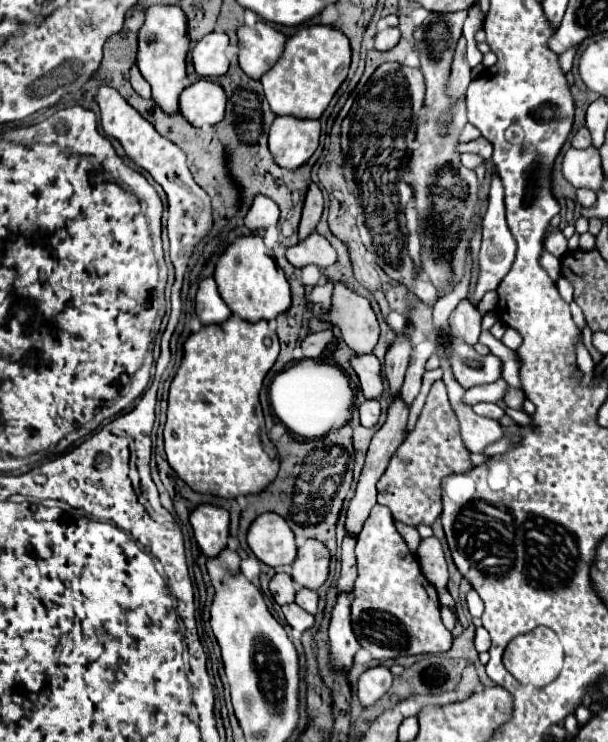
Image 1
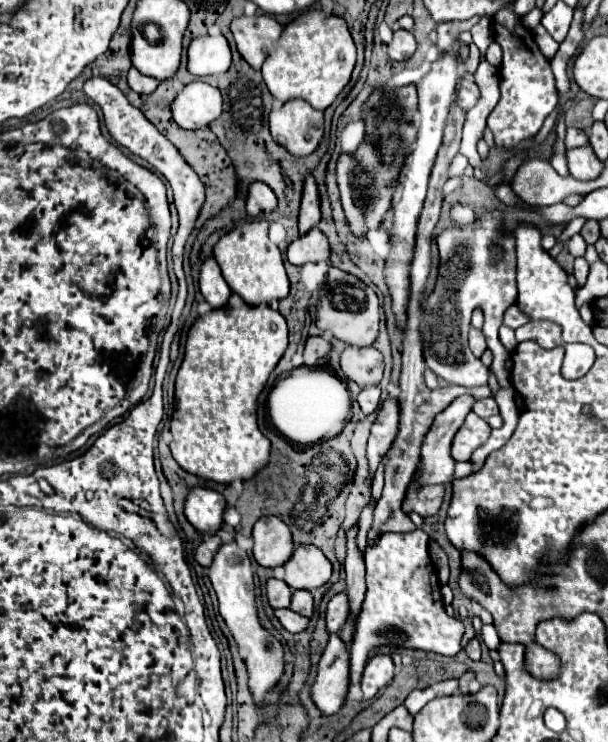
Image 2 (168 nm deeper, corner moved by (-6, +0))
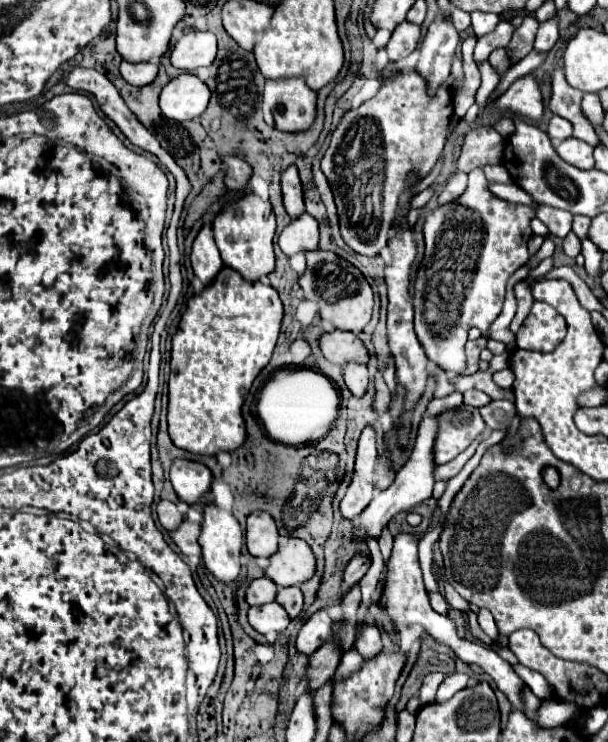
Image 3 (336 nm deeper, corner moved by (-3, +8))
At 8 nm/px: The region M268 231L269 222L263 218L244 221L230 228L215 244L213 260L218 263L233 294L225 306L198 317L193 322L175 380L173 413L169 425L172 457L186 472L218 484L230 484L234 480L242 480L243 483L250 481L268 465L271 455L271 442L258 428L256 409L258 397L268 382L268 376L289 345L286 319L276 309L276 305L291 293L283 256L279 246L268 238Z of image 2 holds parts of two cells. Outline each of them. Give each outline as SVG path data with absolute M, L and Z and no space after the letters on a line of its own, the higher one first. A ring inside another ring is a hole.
M263 218L241 222L230 228L229 232L214 246L213 260L218 263L230 291L240 296L250 307L266 304L276 307L280 300L289 296L290 282L279 246L268 238L269 222Z
M231 294L228 303L219 308L219 310L213 310L205 316L198 317L193 325L190 327L188 332L188 339L186 340L184 357L178 370L178 376L176 376L176 387L175 387L175 396L174 402L172 405L172 416L170 419L170 429L172 435L172 441L169 443L170 451L176 463L181 466L186 472L197 476L202 480L209 480L212 482L217 482L218 484L230 484L234 480L242 480L243 483L250 481L254 477L257 477L258 473L268 465L271 455L271 442L266 435L261 432L258 428L258 397L263 391L263 388L268 382L268 376L272 370L276 368L280 359L284 356L286 348L288 348L289 343L289 332L286 324L286 319L280 314L279 310L276 307L270 307L266 304L258 305L258 307L250 307L249 304L242 301L242 298L238 295Z

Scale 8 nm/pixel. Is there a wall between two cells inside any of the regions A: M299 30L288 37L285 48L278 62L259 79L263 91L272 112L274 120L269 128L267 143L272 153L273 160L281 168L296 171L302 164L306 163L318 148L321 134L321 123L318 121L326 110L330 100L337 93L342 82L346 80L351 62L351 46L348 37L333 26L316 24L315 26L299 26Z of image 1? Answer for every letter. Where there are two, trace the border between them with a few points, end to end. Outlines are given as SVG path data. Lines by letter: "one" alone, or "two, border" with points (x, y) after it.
A: two, border (275, 115), (289, 113), (297, 117), (317, 119)

